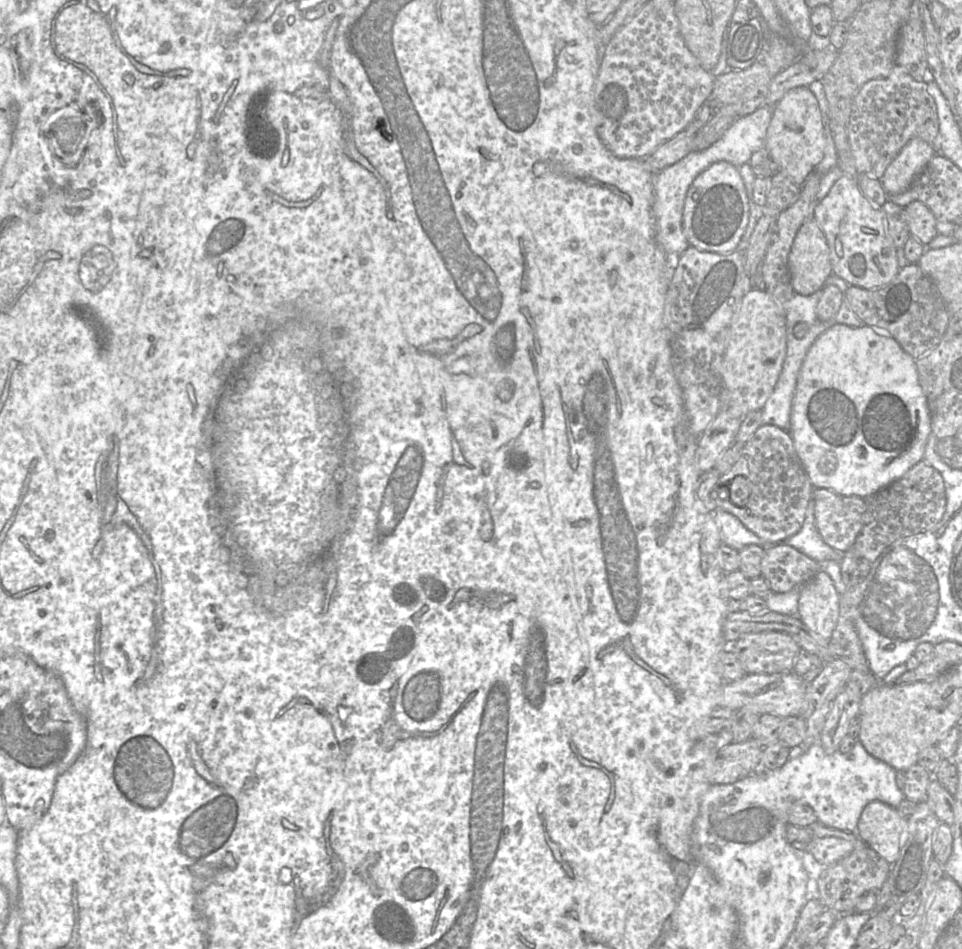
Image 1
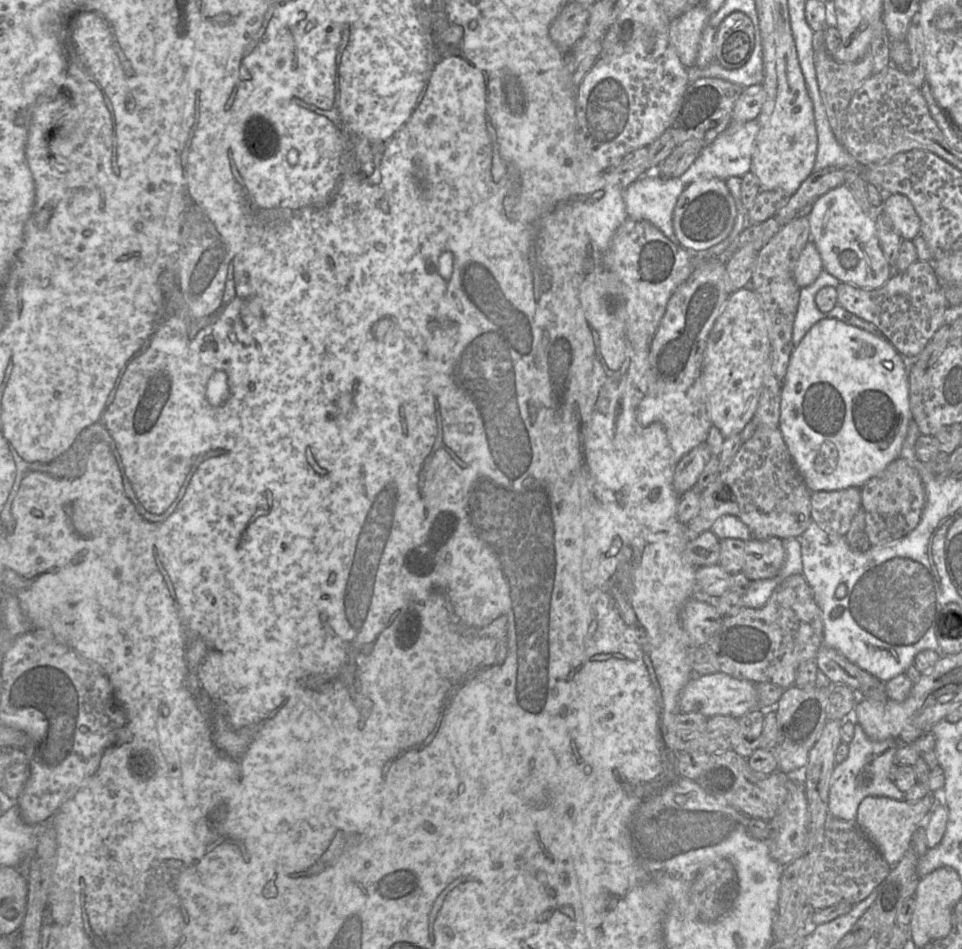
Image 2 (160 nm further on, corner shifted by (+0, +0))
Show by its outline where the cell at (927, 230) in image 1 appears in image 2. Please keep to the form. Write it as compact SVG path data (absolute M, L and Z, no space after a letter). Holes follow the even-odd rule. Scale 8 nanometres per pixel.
M903 194L884 195L881 209L890 219L893 229L903 240L920 234L921 221L911 201Z

